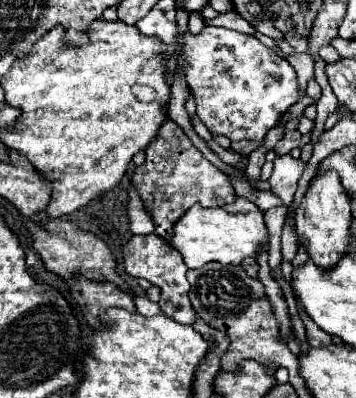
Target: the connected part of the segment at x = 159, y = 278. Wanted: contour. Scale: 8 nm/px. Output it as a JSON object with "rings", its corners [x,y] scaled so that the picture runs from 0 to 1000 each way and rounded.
{"rings":[[[444,588],[371,593],[360,618],[348,618],[348,663],[354,663],[354,683],[365,693],[410,698],[433,719],[449,719],[455,744],[449,744],[444,764],[466,794],[489,799],[506,814],[539,814],[545,809],[551,789],[545,789],[545,774],[534,769],[534,754],[528,754],[528,729],[534,729],[534,714],[522,704],[528,668],[517,663],[511,638],[500,638],[500,628],[489,628],[489,618],[478,618]]]}

